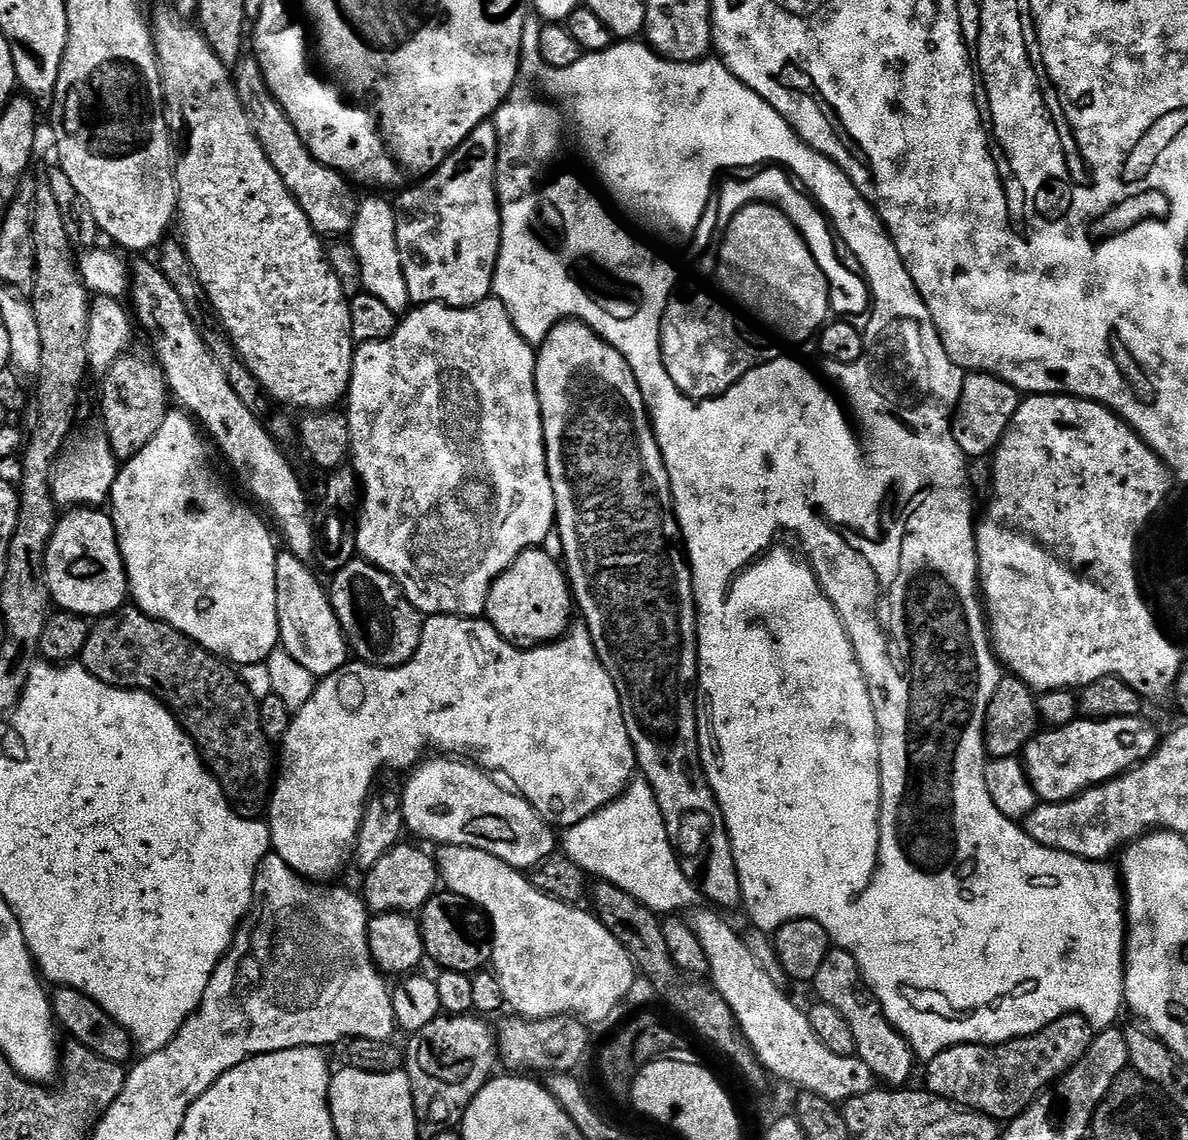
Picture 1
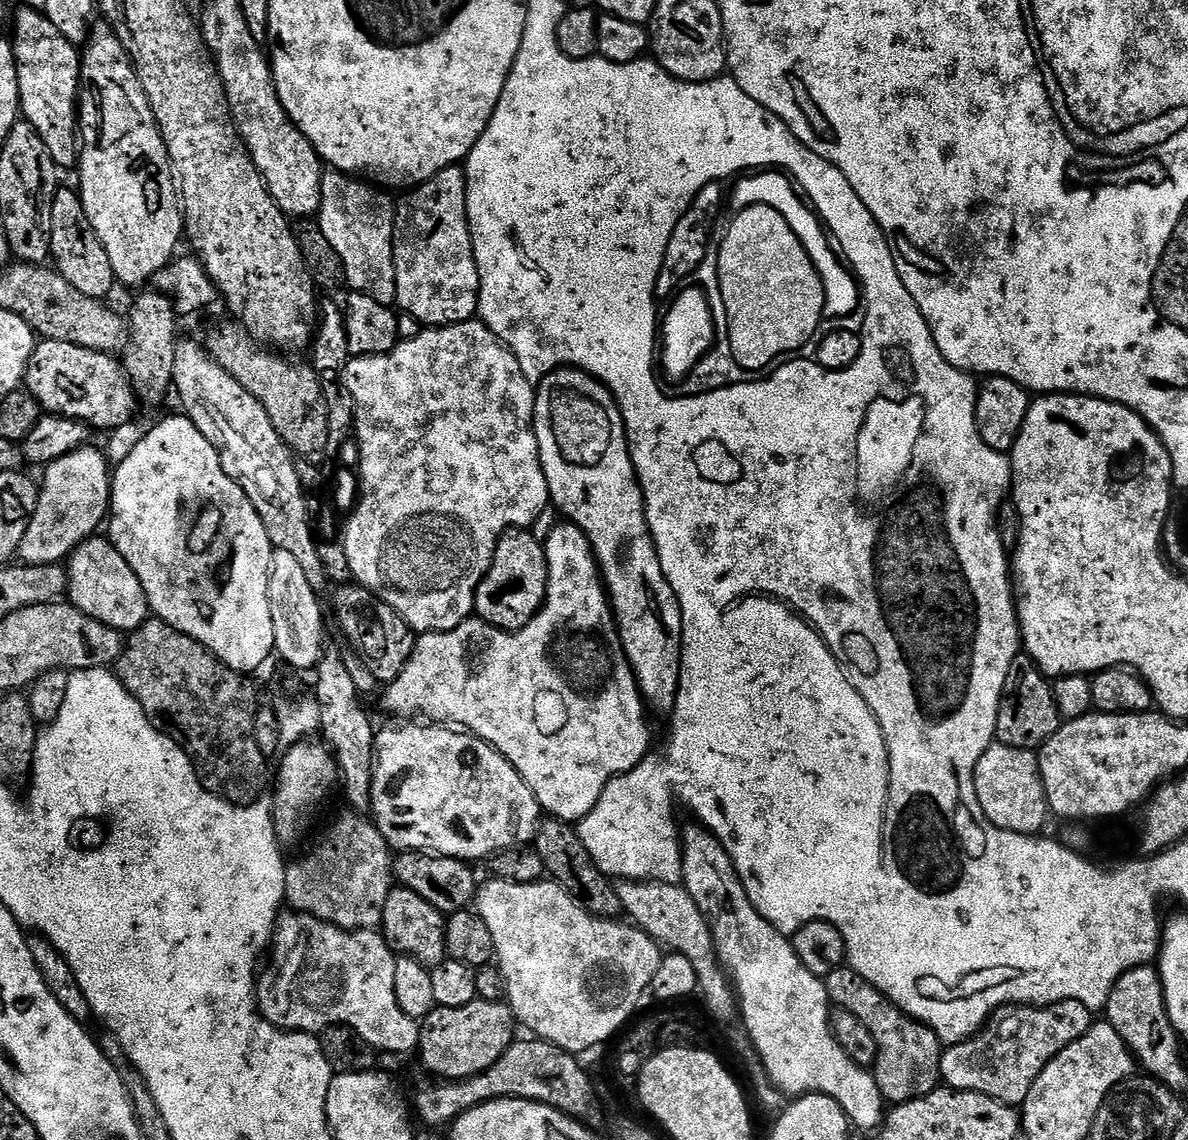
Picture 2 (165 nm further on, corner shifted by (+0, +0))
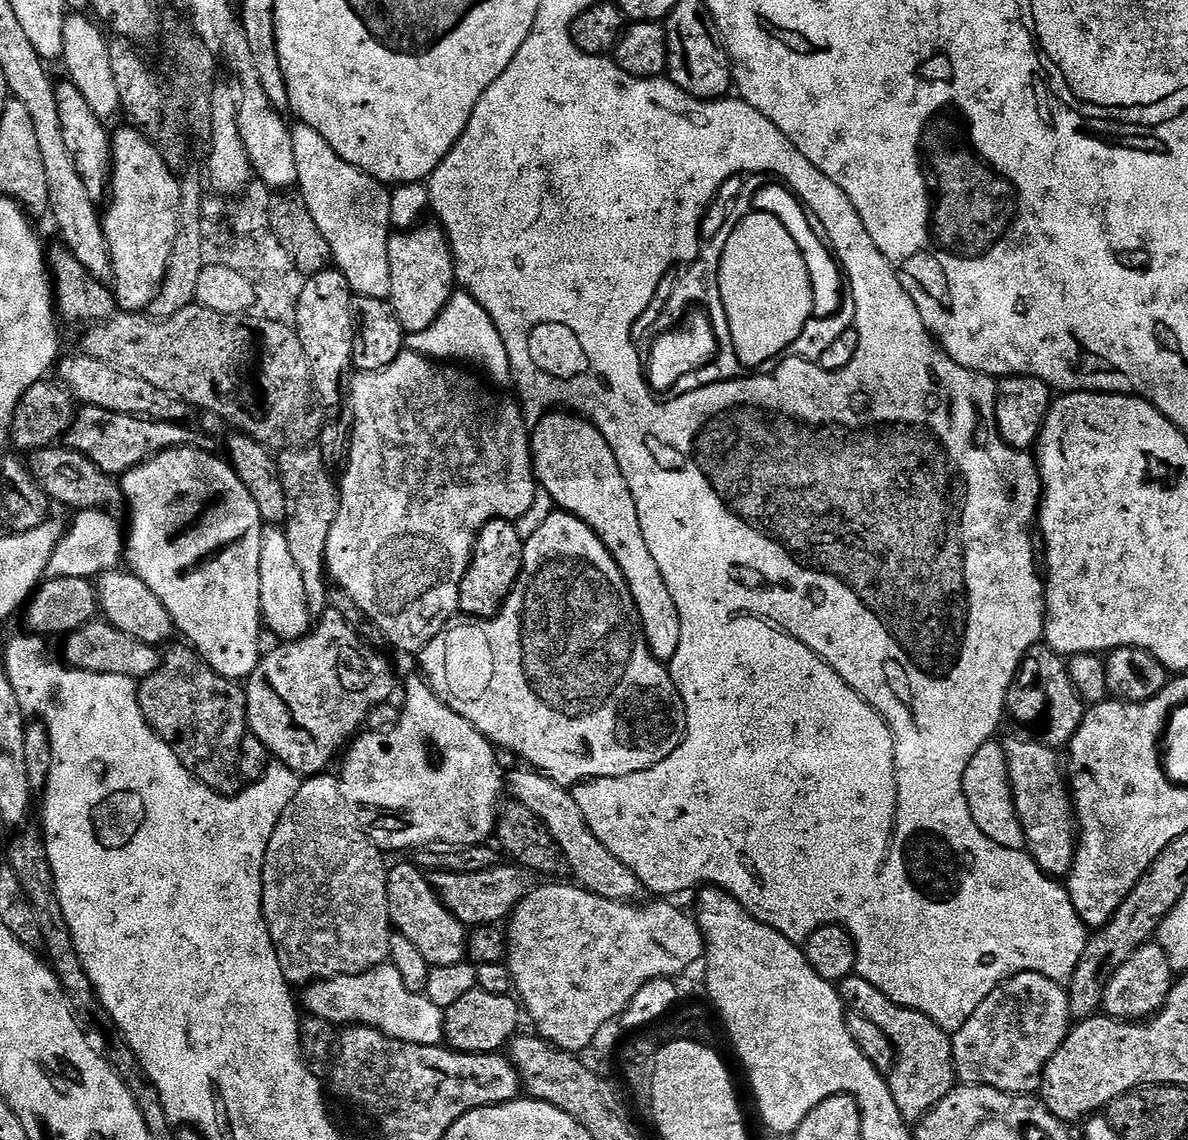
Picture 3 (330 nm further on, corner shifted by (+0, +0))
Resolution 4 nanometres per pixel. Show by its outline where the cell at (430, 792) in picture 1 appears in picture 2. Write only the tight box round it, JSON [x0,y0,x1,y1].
[370,722,542,862]

